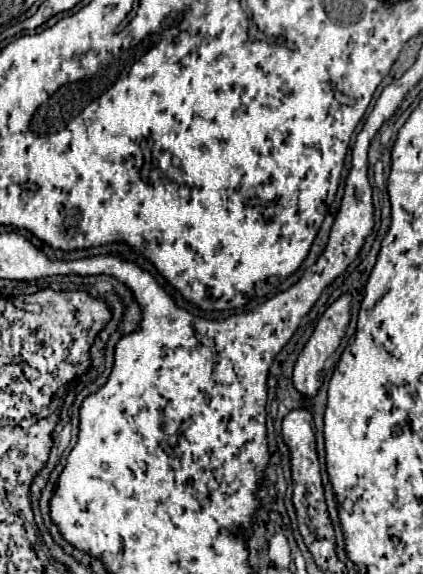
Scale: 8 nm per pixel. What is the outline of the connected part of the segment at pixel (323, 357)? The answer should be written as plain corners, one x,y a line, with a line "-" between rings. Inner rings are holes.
344,294
344,296
340,296
340,298
322,314
322,318
320,318
320,322
318,322
314,334
310,336
308,344
304,346
304,350
302,350
300,356
298,356
298,362
296,362
296,366
294,366
294,376
292,376
292,380
294,380
294,388
296,388
302,396
306,396
306,398
312,398
312,396
318,394
318,388
322,386
320,374
322,374
322,370
324,370
324,362
336,352
336,348
340,346
340,342
342,342
342,338
344,338
344,334
346,334
346,326
348,326
348,322
350,322
350,300
352,300
350,294

